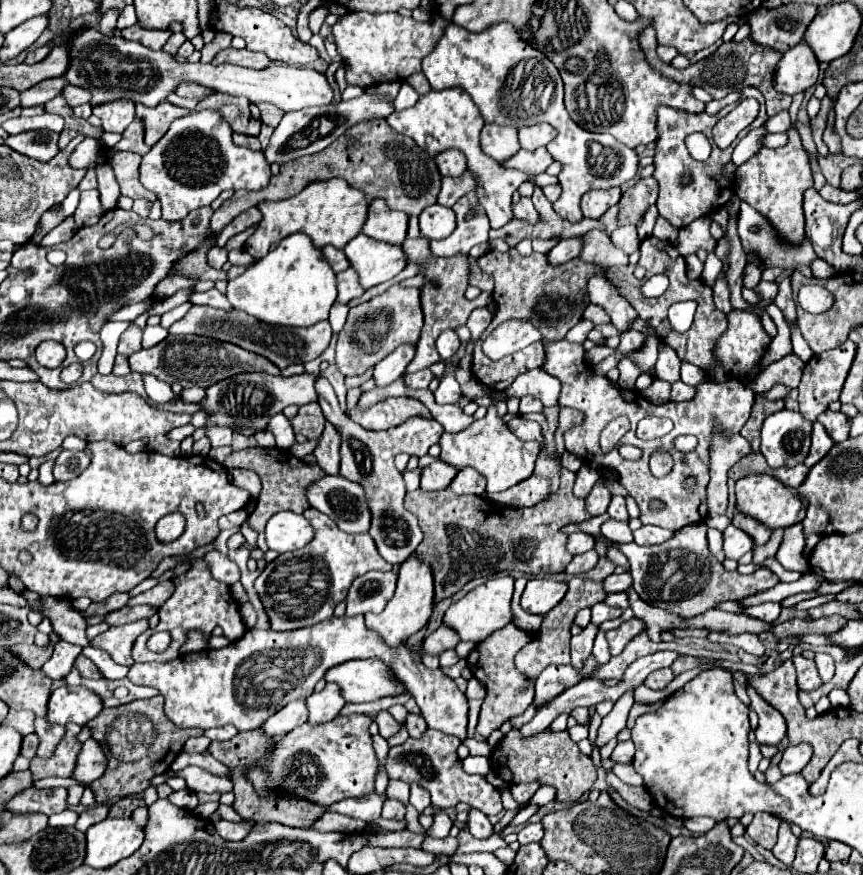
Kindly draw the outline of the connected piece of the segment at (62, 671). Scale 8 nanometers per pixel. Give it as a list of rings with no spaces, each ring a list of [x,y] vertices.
[[[58,642],[56,648],[54,648],[52,658],[42,666],[42,670],[44,670],[46,676],[50,676],[52,680],[64,680],[64,678],[70,674],[72,666],[74,666],[74,662],[76,662],[76,658],[78,658],[80,654],[82,654],[82,648],[78,648],[78,646],[74,646],[74,644]]]

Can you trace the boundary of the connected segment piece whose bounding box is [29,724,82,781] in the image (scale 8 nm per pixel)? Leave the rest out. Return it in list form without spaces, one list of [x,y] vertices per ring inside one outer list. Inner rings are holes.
[[[66,724],[66,734],[56,746],[54,754],[48,760],[32,758],[29,769],[33,781],[47,777],[70,778],[70,772],[74,770],[74,760],[82,748],[82,744],[76,740],[78,732],[80,732],[78,724]]]

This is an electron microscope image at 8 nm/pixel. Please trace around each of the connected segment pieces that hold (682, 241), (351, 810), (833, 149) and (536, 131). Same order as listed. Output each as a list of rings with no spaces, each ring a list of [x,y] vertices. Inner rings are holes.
[[[698,218],[694,224],[688,224],[686,228],[680,228],[680,236],[676,240],[676,248],[682,256],[696,254],[700,248],[706,252],[712,252],[716,248],[716,240],[708,232],[710,228],[710,218]]]
[[[372,792],[366,798],[348,798],[348,800],[340,800],[338,804],[328,806],[330,812],[340,812],[352,818],[360,818],[364,822],[372,822],[380,816],[382,812],[382,804],[384,804],[386,796],[380,796],[376,792]]]
[[[834,110],[828,112],[828,128],[824,130],[822,138],[824,138],[830,154],[840,154],[840,138],[838,138],[838,134],[834,134]]]
[[[534,124],[534,126],[526,126],[518,130],[520,134],[520,146],[524,150],[536,150],[540,146],[546,146],[550,140],[556,138],[556,130],[550,124]]]

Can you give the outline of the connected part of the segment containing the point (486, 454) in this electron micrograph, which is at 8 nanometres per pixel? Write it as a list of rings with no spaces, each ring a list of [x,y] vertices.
[[[488,406],[488,414],[482,420],[476,420],[472,426],[458,434],[444,434],[442,440],[442,454],[440,460],[454,464],[458,468],[472,466],[478,472],[484,474],[488,480],[486,492],[504,492],[512,488],[514,484],[522,482],[524,478],[532,476],[534,472],[534,462],[540,454],[540,444],[538,442],[522,442],[516,438],[510,428],[502,422],[502,418],[496,412],[496,406]]]

